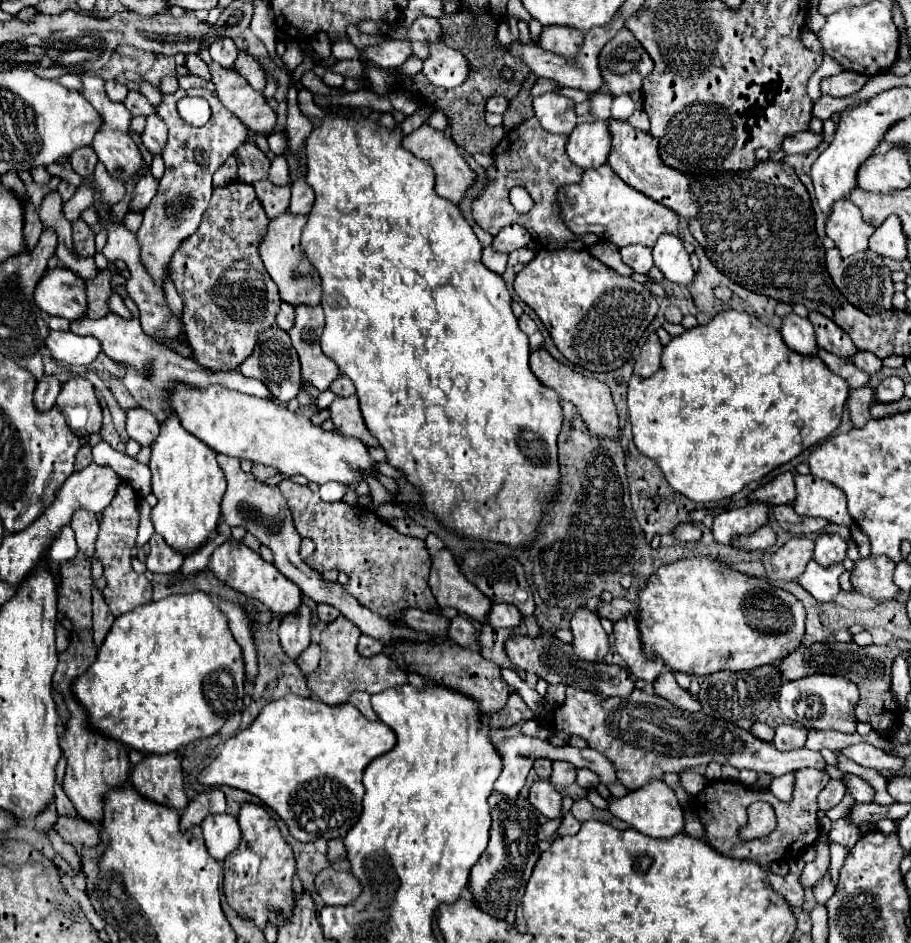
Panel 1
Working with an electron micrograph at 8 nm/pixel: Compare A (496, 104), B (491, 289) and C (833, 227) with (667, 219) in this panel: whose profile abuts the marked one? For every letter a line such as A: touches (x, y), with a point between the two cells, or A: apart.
A: apart
B: apart
C: apart

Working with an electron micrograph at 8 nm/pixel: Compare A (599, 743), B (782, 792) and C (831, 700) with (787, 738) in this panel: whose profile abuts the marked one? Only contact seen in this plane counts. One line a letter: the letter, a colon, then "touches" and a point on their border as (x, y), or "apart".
A: touches (785, 750)
B: apart
C: touches (795, 725)

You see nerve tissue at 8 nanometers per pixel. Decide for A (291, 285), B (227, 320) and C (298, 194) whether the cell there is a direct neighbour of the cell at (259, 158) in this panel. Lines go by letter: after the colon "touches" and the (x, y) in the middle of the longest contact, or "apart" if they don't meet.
A: apart
B: touches (244, 182)
C: apart

